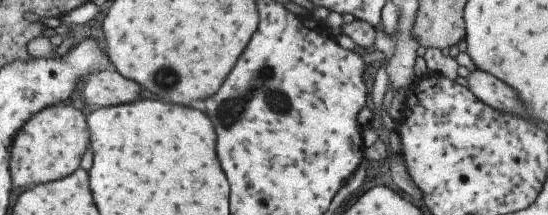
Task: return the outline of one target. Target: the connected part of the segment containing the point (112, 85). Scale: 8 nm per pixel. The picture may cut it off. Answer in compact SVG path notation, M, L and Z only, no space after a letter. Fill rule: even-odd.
M102 70L85 76L79 92L81 100L91 106L115 106L141 99L139 84L123 78L117 71Z

